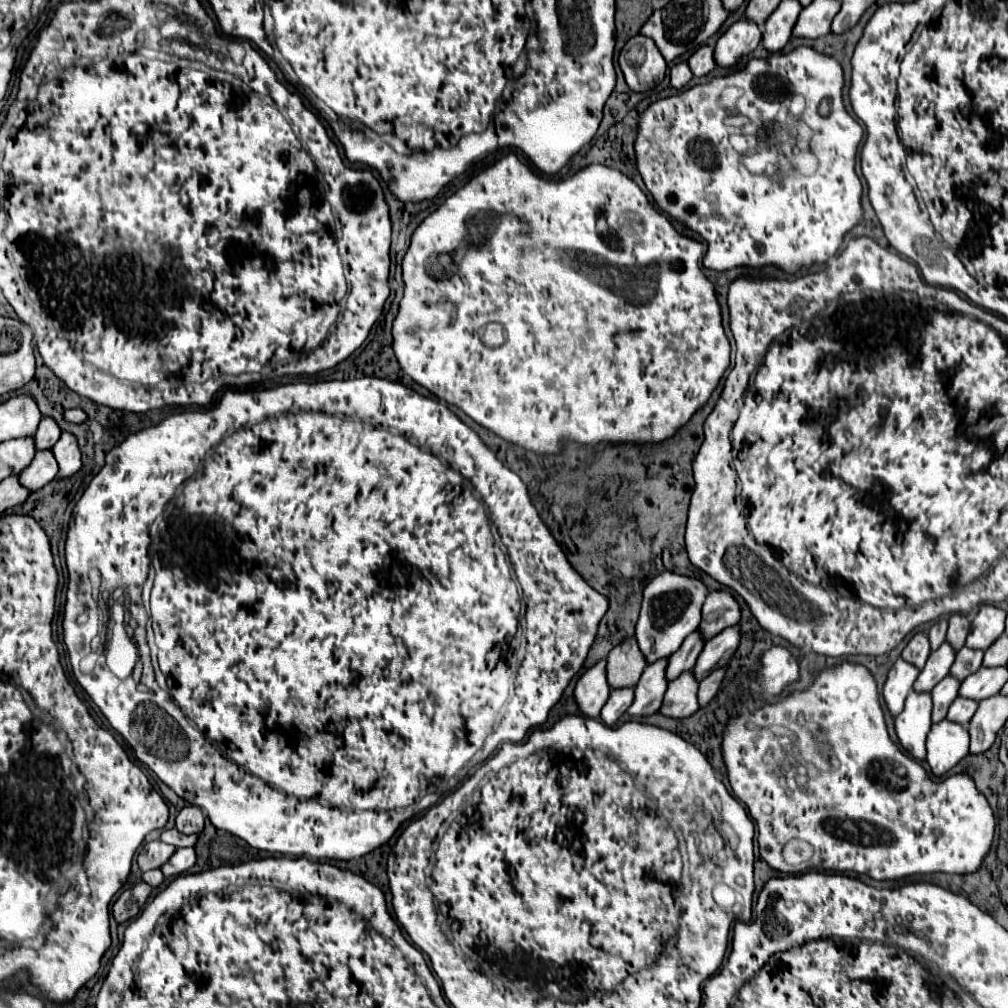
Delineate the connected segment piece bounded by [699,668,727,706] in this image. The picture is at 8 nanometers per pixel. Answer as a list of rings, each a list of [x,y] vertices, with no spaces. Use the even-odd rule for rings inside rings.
[[[719,668],[701,680],[701,684],[699,684],[699,704],[701,706],[707,706],[707,702],[717,694],[725,672],[727,672],[727,668]]]

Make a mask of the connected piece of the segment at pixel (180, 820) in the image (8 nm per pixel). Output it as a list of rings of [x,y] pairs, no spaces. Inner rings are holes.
[[[185,806],[177,816],[177,828],[185,834],[199,834],[205,824],[205,816],[197,806]]]

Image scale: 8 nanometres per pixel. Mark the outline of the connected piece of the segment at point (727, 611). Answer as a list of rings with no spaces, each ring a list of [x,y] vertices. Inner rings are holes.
[[[715,590],[707,596],[703,604],[703,620],[699,630],[705,638],[713,638],[721,630],[737,624],[741,620],[741,606],[737,598],[727,590]]]

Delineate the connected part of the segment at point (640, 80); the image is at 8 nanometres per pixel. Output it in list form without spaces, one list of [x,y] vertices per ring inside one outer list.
[[[635,34],[627,40],[619,54],[619,66],[625,82],[635,92],[645,92],[665,78],[667,62],[657,50],[655,42],[643,34]]]

